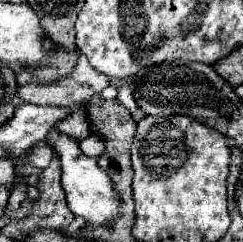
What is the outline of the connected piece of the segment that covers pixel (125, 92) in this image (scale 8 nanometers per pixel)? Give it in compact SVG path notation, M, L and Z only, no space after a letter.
M120 86L118 88L118 100L130 110L130 114L132 114L132 118L138 122L142 116L146 116L146 114L142 114L142 110L138 108L138 104L134 102L134 98L132 98L132 88L130 86Z

